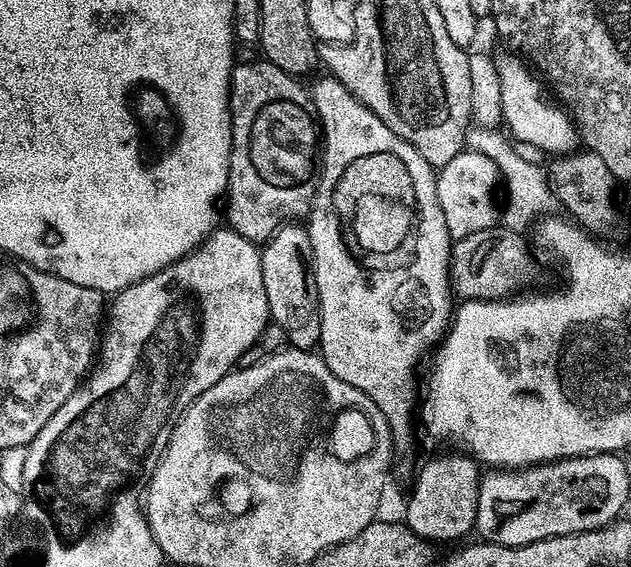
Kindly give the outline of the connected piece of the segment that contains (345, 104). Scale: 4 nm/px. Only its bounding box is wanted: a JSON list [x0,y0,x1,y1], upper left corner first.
[306,75,454,446]

